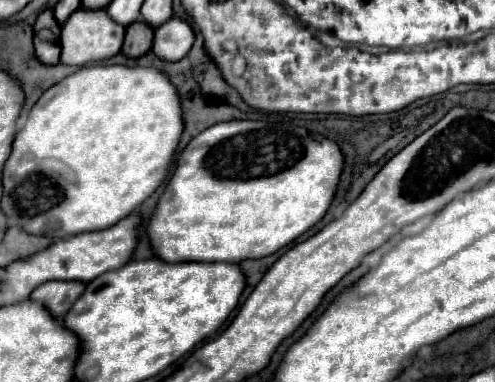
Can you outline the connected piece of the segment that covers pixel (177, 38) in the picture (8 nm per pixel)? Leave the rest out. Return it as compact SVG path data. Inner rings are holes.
M172 16L158 28L154 28L154 54L164 60L184 58L194 44L194 32L190 24L178 16Z

